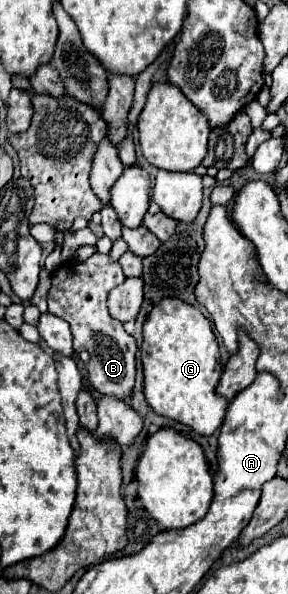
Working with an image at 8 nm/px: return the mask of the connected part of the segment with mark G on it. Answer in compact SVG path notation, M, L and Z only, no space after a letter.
M163 299L153 307L143 325L141 361L147 403L159 415L189 425L195 433L209 437L221 427L227 409L227 401L215 393L221 377L217 359L219 345L209 319L185 301Z

